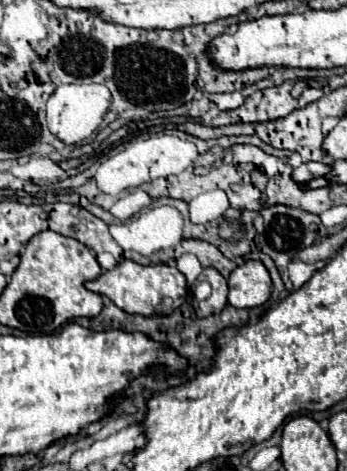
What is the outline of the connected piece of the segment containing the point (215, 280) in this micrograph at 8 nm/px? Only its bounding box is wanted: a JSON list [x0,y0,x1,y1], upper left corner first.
[193,267,229,317]

